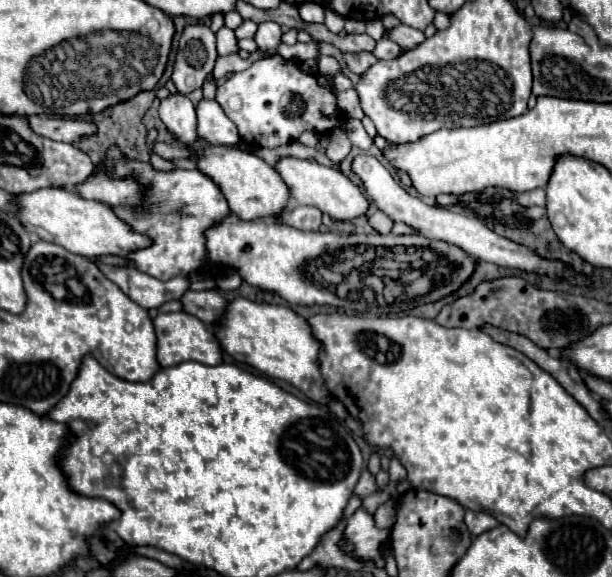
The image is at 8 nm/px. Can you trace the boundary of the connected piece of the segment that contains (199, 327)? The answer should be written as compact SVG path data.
M169 312L169 314L157 314L153 320L155 326L155 336L157 336L157 362L159 366L175 366L179 362L201 362L207 366L215 366L221 362L221 348L213 332L197 318L185 312Z

